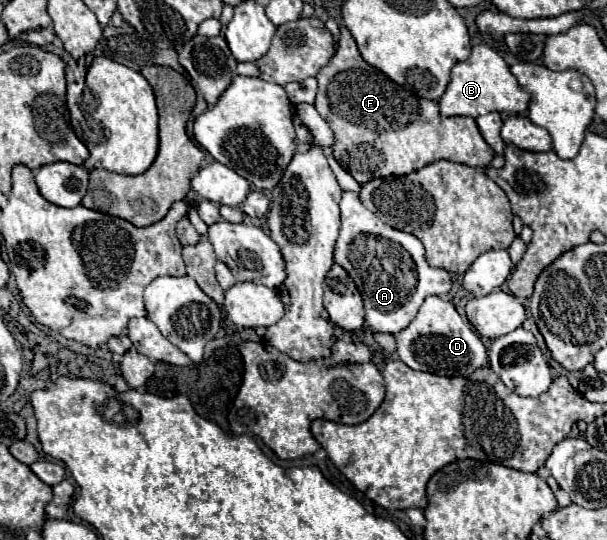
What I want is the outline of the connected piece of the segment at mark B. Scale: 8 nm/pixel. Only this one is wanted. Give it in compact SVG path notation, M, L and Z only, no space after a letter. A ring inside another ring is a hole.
M478 44L472 48L468 60L458 62L452 68L452 80L440 98L440 114L442 116L470 116L478 118L488 112L508 112L508 114L522 114L528 108L530 94L522 90L512 76L508 64L486 44Z

